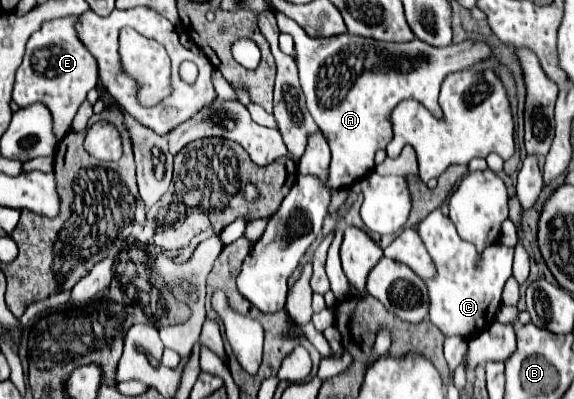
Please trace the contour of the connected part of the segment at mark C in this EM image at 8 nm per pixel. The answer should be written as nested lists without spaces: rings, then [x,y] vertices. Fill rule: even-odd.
[[[440,209],[432,211],[416,227],[416,231],[436,267],[436,275],[432,279],[424,279],[430,299],[428,319],[448,337],[458,335],[464,339],[472,339],[490,323],[494,323],[502,301],[502,287],[512,275],[514,249],[506,245],[488,245],[482,255],[478,255],[470,243],[458,237],[454,223],[450,221],[450,217],[442,215]],[[478,257],[482,259],[480,265],[476,265]]]

